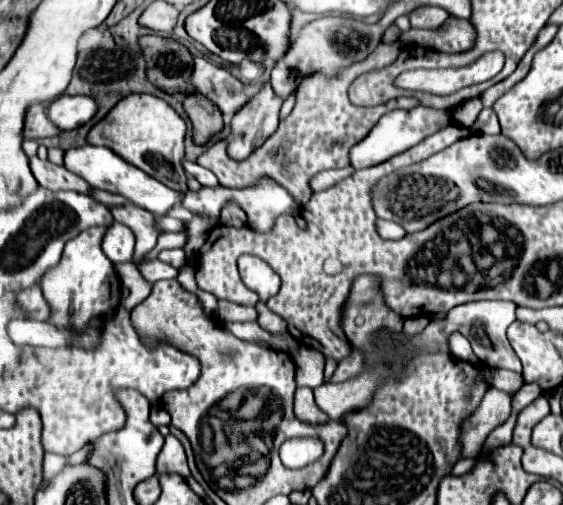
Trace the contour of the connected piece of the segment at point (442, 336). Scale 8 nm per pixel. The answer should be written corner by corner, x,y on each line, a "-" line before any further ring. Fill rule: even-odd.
478,300
478,302
466,302
462,306
454,306
446,318
442,320
430,320
430,324
424,328
424,332
420,334
422,340
426,340
426,344
442,344
442,340
446,340
446,336
450,336
450,332
462,332
472,348
474,354
488,364
490,368
508,368
514,372
522,372
522,364
520,358
516,358
516,352
512,350
508,338
506,338
506,328
516,320
514,316
516,304
514,302
504,302
504,300

